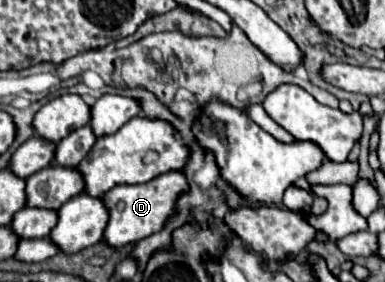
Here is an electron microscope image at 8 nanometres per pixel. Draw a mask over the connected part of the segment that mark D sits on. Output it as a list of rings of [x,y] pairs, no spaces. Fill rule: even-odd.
[[[170,171],[166,175],[158,175],[148,183],[140,183],[140,185],[118,185],[114,189],[110,189],[102,201],[108,209],[108,225],[104,229],[104,237],[102,241],[108,247],[124,247],[130,245],[134,241],[140,241],[156,231],[160,231],[166,223],[166,219],[172,215],[174,211],[174,201],[178,199],[178,195],[182,191],[188,189],[188,181],[180,171]]]

